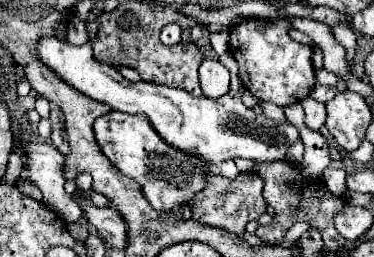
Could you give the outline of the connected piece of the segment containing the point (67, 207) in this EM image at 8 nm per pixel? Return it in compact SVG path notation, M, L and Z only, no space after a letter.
M30 142L24 148L26 162L18 176L18 180L32 182L42 192L42 202L60 214L64 222L80 222L82 210L68 198L64 192L64 178L62 178L62 164L64 154L60 154L52 144L48 142Z

